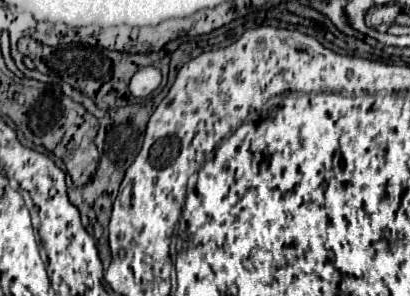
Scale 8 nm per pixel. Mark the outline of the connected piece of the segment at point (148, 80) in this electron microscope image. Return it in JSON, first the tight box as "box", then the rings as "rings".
{"box":[129,66,161,96],"rings":[[[145,66],[131,78],[129,90],[133,96],[147,96],[161,84],[161,72],[155,66]]]}

